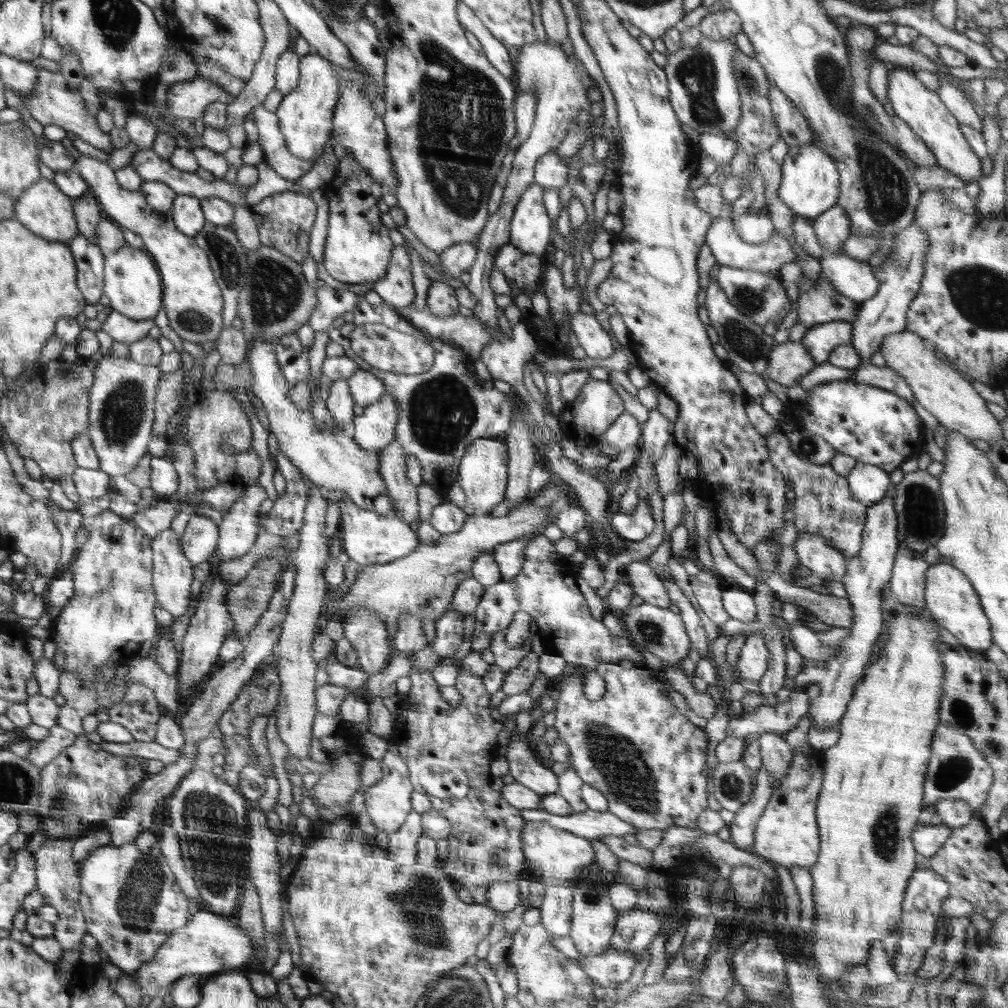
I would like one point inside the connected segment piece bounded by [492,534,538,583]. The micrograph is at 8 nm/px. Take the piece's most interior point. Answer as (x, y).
(509, 556)

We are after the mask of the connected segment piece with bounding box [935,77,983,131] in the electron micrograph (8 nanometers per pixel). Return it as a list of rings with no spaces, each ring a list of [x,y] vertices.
[[[939,77],[938,89],[935,93],[959,123],[967,124],[976,130],[982,131],[982,121],[980,121],[976,110],[962,91]]]

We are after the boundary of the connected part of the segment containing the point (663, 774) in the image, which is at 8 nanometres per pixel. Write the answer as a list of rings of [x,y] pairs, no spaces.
[[[609,662],[599,664],[595,672],[606,682],[606,694],[600,700],[586,698],[581,677],[586,674],[585,670],[555,681],[562,691],[553,711],[556,716],[553,726],[570,751],[568,765],[586,784],[606,797],[608,811],[636,828],[643,831],[652,828],[665,831],[673,826],[696,829],[697,818],[707,809],[710,792],[709,768],[706,765],[708,734],[678,712],[664,686],[653,679],[646,668],[637,666],[626,669],[619,663]]]

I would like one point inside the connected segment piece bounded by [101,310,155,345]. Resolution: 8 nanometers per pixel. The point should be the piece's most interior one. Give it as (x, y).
(122, 328)

